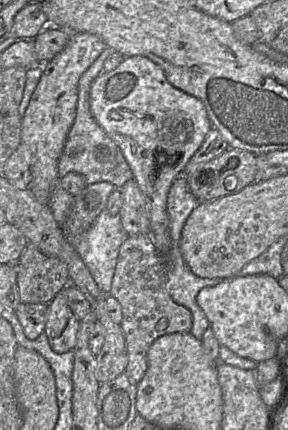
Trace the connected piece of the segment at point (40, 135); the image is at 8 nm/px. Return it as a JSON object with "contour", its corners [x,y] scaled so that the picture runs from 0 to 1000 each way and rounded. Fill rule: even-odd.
{"contour":[[[243,77],[226,112],[156,151],[76,272],[69,335],[83,337],[83,367],[111,407],[97,440],[146,472],[167,474],[174,447],[201,421],[201,374],[264,272],[274,184],[365,109],[365,100],[326,79]]]}

